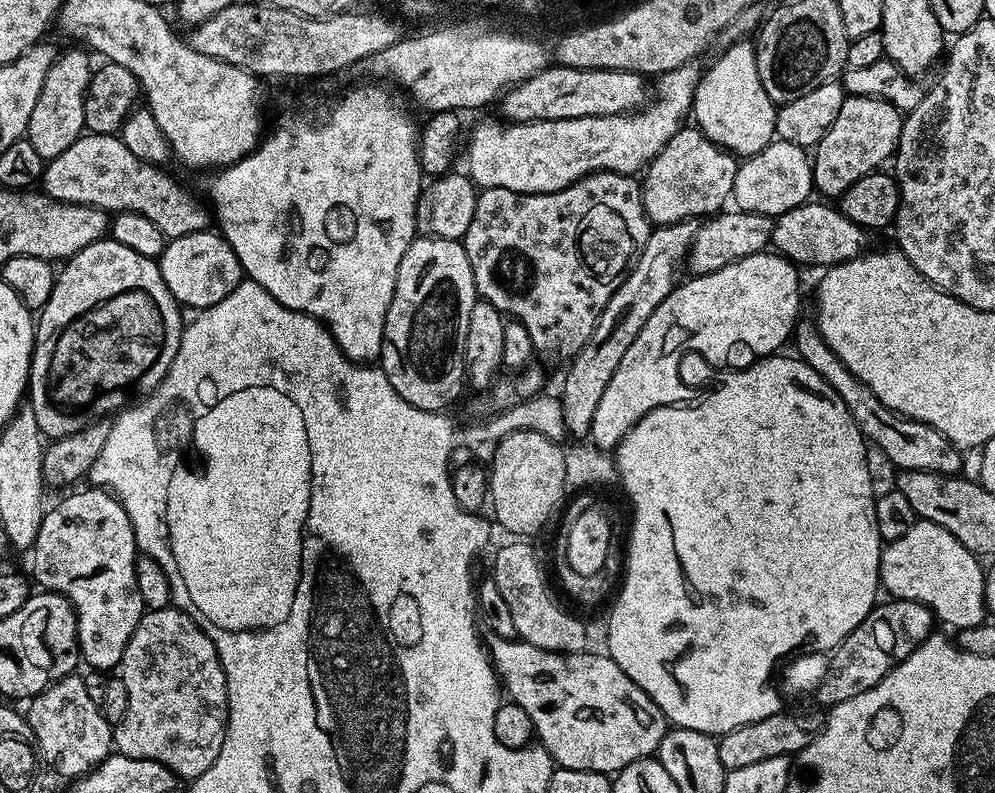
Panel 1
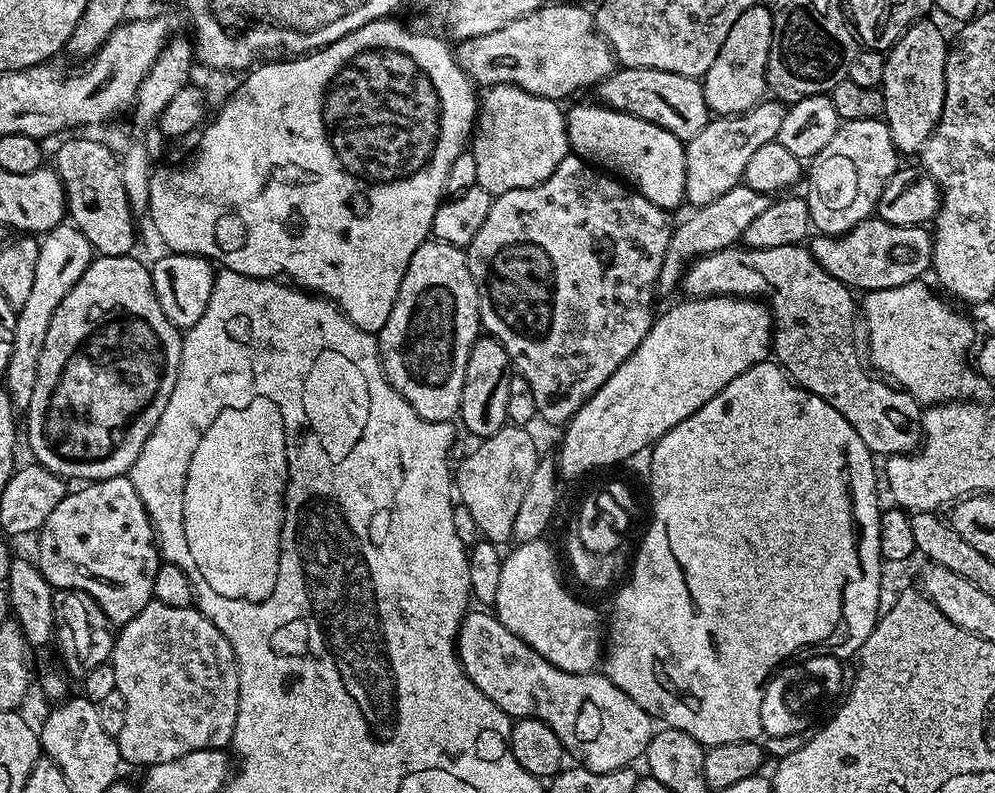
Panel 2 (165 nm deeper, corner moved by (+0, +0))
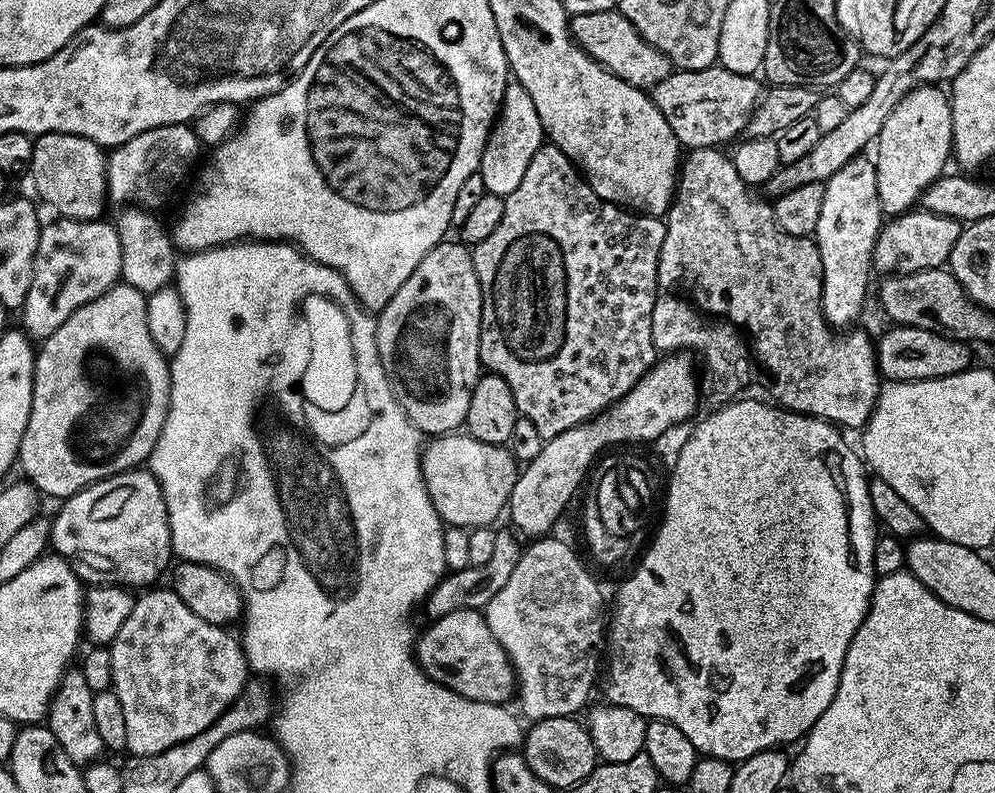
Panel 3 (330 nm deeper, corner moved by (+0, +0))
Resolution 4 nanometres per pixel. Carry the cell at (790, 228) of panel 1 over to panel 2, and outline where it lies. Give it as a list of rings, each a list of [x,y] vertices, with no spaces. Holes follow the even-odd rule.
[[[869,218],[840,236],[813,235],[810,251],[826,274],[853,290],[861,288],[861,293],[867,294],[921,279],[923,272],[927,273],[932,267],[932,238],[933,233],[924,226],[890,226],[885,220]]]

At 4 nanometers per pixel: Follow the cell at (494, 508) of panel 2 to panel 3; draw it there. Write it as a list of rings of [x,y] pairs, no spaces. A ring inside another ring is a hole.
[[[467,434],[429,439],[423,445],[420,465],[430,502],[441,520],[445,525],[469,530],[497,523],[495,520],[507,509],[518,475],[518,461],[505,445],[478,442],[478,438]]]

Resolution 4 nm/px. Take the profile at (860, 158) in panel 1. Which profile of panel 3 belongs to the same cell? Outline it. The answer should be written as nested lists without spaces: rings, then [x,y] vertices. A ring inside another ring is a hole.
[[[861,154],[838,174],[824,181],[822,210],[814,233],[816,249],[822,258],[822,298],[820,305],[824,320],[834,330],[848,330],[864,312],[864,299],[868,296],[868,279],[874,276],[872,251],[880,237],[882,213],[878,198],[876,161]]]

